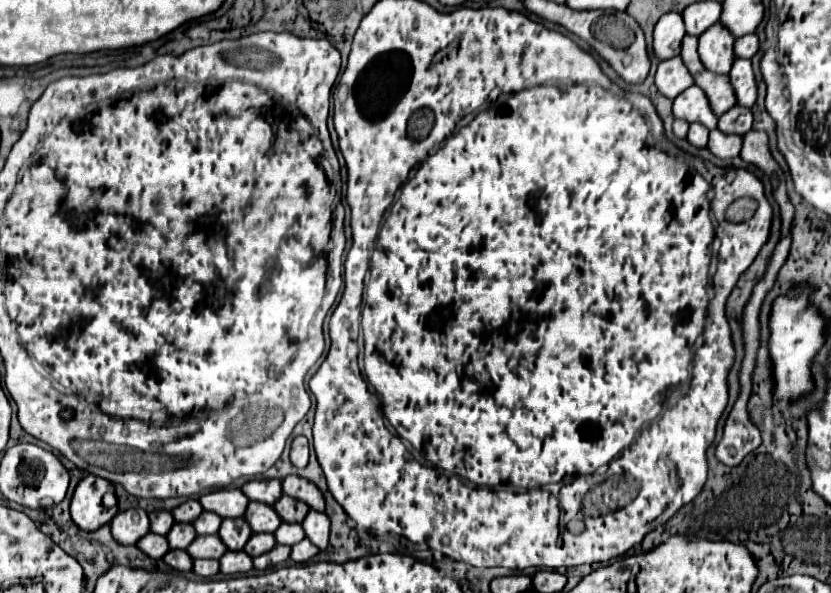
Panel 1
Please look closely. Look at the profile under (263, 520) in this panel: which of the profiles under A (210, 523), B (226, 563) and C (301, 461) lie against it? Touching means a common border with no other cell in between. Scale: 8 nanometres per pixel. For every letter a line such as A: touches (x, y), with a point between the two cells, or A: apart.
A: apart
B: apart
C: apart

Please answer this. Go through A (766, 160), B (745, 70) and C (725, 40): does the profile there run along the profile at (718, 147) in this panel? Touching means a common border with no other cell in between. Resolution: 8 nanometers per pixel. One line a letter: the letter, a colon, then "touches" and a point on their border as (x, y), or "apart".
A: touches (741, 146)
B: apart
C: apart

